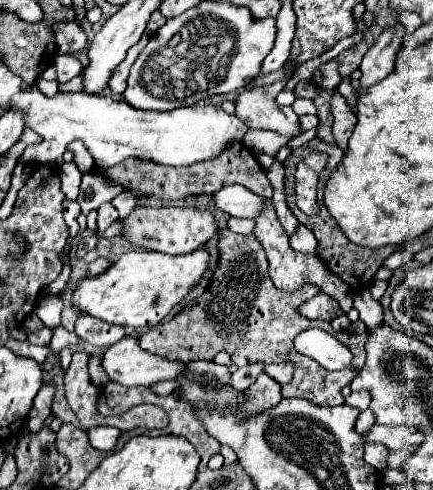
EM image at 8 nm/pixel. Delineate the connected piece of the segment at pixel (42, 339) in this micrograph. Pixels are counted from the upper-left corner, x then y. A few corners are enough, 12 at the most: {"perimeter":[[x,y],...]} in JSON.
{"perimeter":[[43,328],[28,334],[28,341],[38,346],[48,346],[52,331]]}

